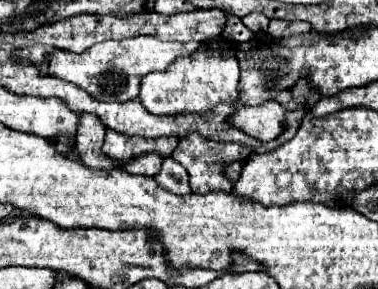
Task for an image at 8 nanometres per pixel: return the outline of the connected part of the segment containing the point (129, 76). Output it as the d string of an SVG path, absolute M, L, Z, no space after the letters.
M137 36L137 38L127 38L127 40L105 40L105 42L99 42L91 48L87 48L81 54L55 50L51 54L47 74L87 90L97 100L127 102L139 94L139 82L145 74L149 74L153 70L167 68L167 64L171 64L175 58L189 56L199 46L201 46L199 42L189 42L189 44L163 42L163 40L157 40L155 36Z

